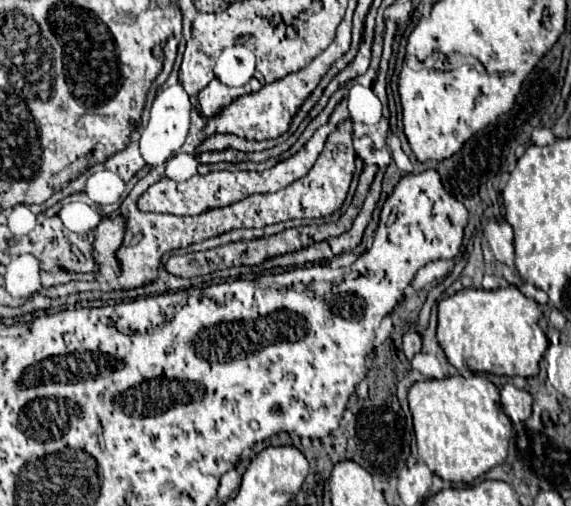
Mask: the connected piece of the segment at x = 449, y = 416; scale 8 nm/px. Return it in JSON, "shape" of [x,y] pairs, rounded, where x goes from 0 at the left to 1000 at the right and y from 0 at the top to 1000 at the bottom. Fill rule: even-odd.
{"shape":[[[830,739],[823,747],[792,743],[729,755],[718,767],[715,798],[732,897],[774,949],[820,957],[886,909],[897,834],[879,814],[872,767],[851,743]]]}

